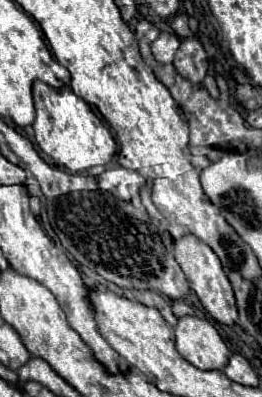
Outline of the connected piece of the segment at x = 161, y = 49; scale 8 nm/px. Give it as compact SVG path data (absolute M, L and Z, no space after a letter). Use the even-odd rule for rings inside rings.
M160 33L160 37L152 43L152 55L160 63L172 63L178 47L180 47L180 39L176 35Z

